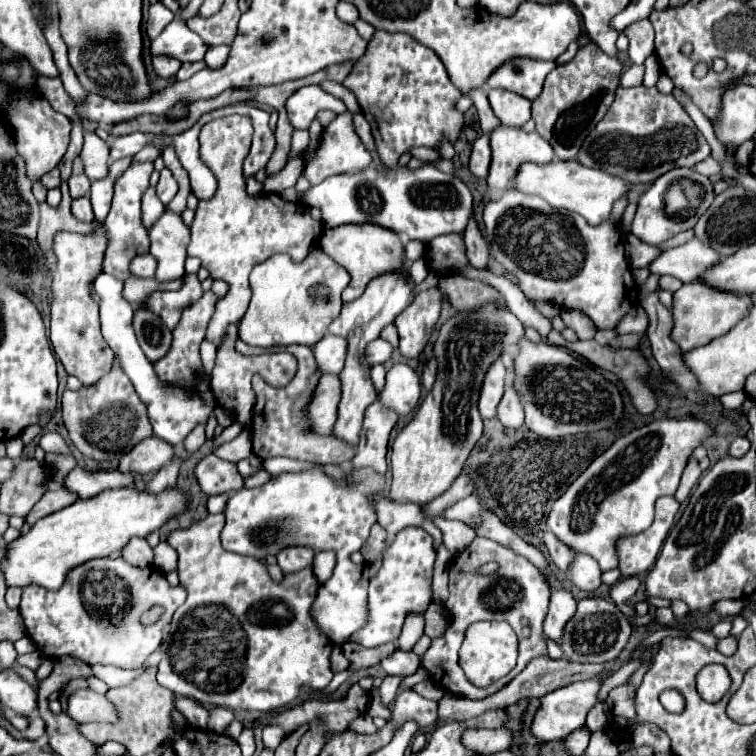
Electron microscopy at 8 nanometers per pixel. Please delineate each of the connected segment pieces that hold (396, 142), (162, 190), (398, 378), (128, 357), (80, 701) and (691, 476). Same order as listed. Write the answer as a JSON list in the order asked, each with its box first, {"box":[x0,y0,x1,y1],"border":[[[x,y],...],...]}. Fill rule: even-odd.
[{"box":[344,30,464,168],"border":[[[376,30],[372,40],[368,42],[364,58],[360,58],[360,62],[354,64],[350,76],[344,80],[344,86],[354,92],[362,108],[362,114],[372,126],[376,154],[380,162],[388,168],[394,168],[398,164],[398,158],[404,152],[412,150],[412,146],[438,148],[442,140],[454,144],[464,130],[464,114],[456,110],[456,100],[462,96],[462,92],[450,82],[440,58],[408,34],[388,34],[384,30]]]},{"box":[156,168,178,206],"border":[[[164,168],[164,170],[160,172],[160,182],[158,182],[158,186],[156,186],[156,194],[158,194],[160,202],[162,202],[164,206],[168,206],[170,200],[176,196],[176,192],[178,192],[178,182],[176,182],[176,178],[172,176],[172,172],[170,172],[168,168]]]},{"box":[378,364,420,416],"border":[[[394,364],[386,374],[386,386],[378,394],[378,402],[398,416],[408,416],[418,406],[420,396],[418,374],[408,364]]]},{"box":[94,272,214,446],"border":[[[100,272],[98,278],[94,280],[96,292],[100,296],[100,320],[102,320],[102,334],[104,340],[108,342],[108,346],[114,350],[114,356],[118,358],[122,370],[128,374],[130,382],[134,384],[140,400],[144,402],[146,410],[148,410],[148,420],[154,428],[154,436],[170,442],[172,446],[180,446],[184,442],[184,438],[198,426],[198,424],[206,424],[208,418],[214,412],[214,406],[210,406],[208,402],[204,402],[204,398],[200,396],[200,392],[196,388],[192,390],[184,390],[184,388],[172,388],[164,382],[160,382],[154,364],[144,356],[134,328],[132,328],[132,318],[134,318],[134,306],[130,302],[126,302],[122,298],[122,282],[116,280],[112,274]]]},{"box":[68,690,118,724],"border":[[[76,690],[68,700],[68,716],[78,724],[88,722],[118,722],[116,708],[106,696],[94,690]]]},{"box":[675,457,702,503],"border":[[[690,457],[686,466],[686,470],[684,470],[684,476],[682,476],[682,480],[680,480],[678,492],[675,493],[675,498],[680,503],[689,497],[691,491],[698,483],[700,474],[702,474],[702,470],[700,469],[700,466],[698,466],[698,460]]]}]

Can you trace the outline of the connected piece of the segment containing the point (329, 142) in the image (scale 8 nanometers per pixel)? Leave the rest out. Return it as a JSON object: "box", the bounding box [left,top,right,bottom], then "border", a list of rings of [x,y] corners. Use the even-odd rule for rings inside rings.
{"box":[304,112,372,186],"border":[[[344,112],[340,114],[328,128],[324,128],[318,146],[310,152],[310,158],[306,162],[304,168],[304,176],[306,180],[314,186],[320,184],[324,178],[334,176],[334,174],[344,174],[344,172],[354,172],[354,170],[362,170],[366,166],[372,164],[372,156],[368,154],[368,150],[364,148],[364,144],[360,142],[354,124],[352,124],[352,114]],[[334,126],[334,128],[332,128]]]}

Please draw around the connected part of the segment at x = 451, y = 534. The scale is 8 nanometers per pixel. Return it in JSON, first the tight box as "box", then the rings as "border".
{"box":[432,516,476,554],"border":[[[436,516],[432,520],[442,530],[442,534],[444,534],[444,546],[452,554],[460,554],[460,550],[464,550],[466,546],[470,546],[470,542],[476,538],[476,532],[464,528],[462,522],[452,522],[452,520],[446,520],[446,518],[440,518],[440,516]]]}

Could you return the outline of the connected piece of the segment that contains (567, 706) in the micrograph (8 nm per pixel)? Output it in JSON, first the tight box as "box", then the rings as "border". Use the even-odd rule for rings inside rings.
{"box":[532,672,610,742],"border":[[[604,672],[604,674],[598,674],[596,678],[574,682],[574,684],[568,684],[568,686],[564,686],[560,690],[554,690],[554,692],[542,696],[540,698],[540,708],[538,708],[536,716],[534,716],[532,734],[536,738],[544,740],[544,742],[550,742],[550,740],[556,740],[556,738],[564,738],[574,730],[584,728],[584,718],[586,718],[588,710],[598,702],[600,686],[608,676],[610,676],[610,672]]]}

